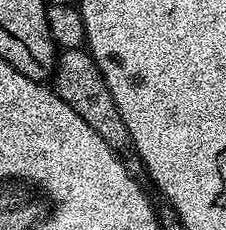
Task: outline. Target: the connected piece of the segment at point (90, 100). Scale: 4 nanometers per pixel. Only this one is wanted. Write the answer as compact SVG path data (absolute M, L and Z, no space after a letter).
M87 49L60 50L56 72L50 79L50 85L56 95L66 100L66 104L70 104L70 108L74 108L74 112L78 112L78 116L82 116L82 120L86 120L86 124L90 124L90 128L94 128L94 132L98 132L98 136L102 136L102 140L110 144L112 150L124 152L124 149L129 149L130 139L122 120L122 112L118 112L118 104L114 104L110 88L106 88L106 80Z

